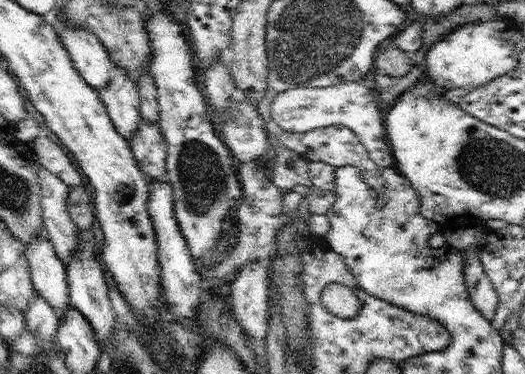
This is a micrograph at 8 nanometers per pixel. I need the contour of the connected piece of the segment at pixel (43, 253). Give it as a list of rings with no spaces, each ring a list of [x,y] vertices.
[[[47,233],[39,235],[35,243],[25,247],[25,256],[34,291],[55,309],[60,324],[65,311],[70,309],[66,264],[55,253]]]

